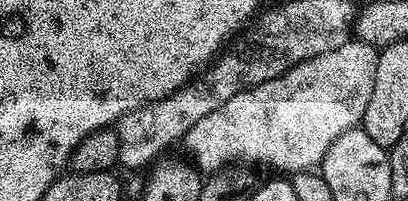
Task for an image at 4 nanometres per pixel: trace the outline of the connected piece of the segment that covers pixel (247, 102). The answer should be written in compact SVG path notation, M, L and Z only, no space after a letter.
M358 37L351 42L333 49L329 53L314 55L304 63L290 67L276 79L267 79L261 85L245 89L221 109L213 109L209 117L201 117L181 141L189 154L195 158L194 166L203 173L223 173L230 163L256 163L259 167L272 167L275 173L294 173L318 168L325 153L341 133L360 126L363 114L369 106L369 96L373 94L373 77L377 77L379 51L363 43Z

